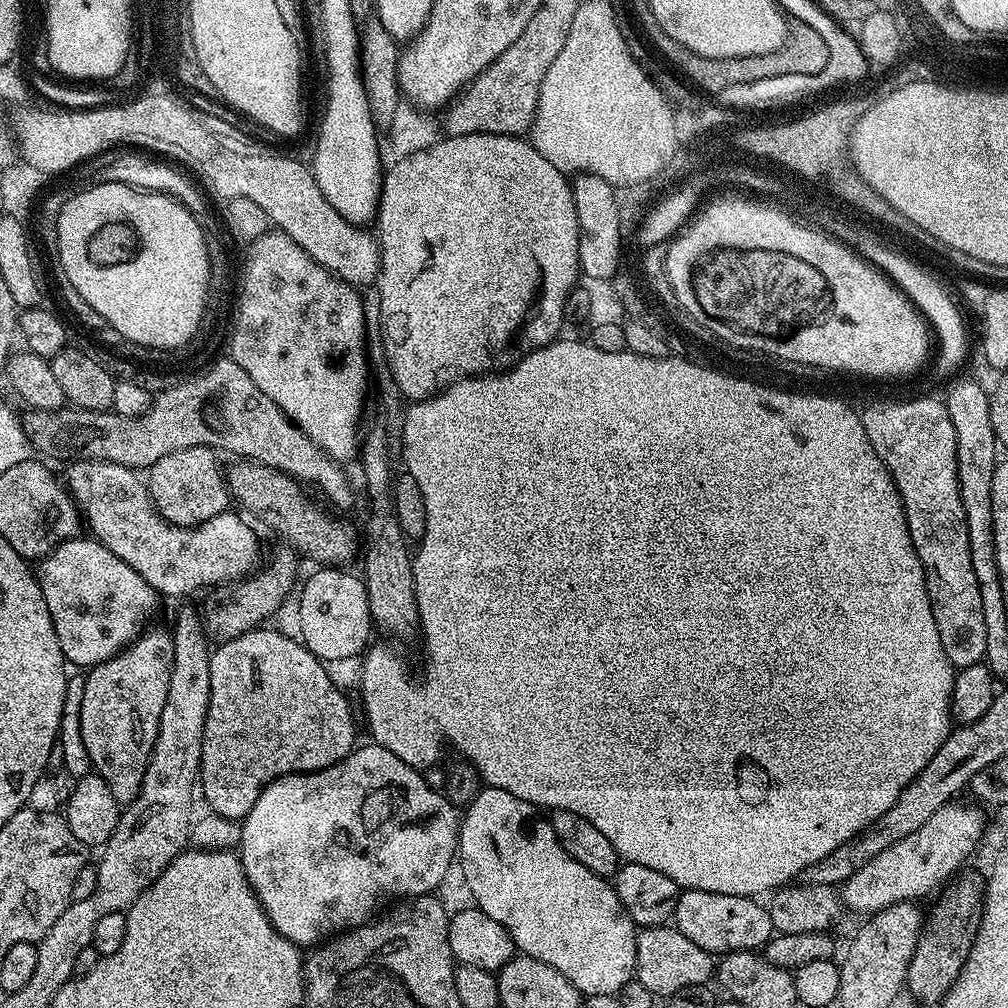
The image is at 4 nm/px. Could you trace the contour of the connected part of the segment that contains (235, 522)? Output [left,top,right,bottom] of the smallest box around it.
[66,458,257,597]

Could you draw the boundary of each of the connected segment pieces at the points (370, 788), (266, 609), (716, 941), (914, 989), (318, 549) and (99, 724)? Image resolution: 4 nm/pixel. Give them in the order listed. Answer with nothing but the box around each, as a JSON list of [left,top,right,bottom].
[[238,742,458,946],[202,551,297,642],[674,888,774,954],[906,876,982,1005],[226,459,358,566],[80,628,174,806]]

